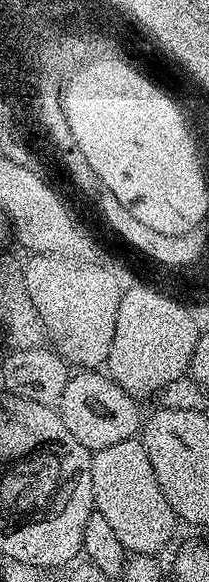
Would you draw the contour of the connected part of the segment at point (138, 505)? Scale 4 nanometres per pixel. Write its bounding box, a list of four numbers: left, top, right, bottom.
[92,437,178,554]

